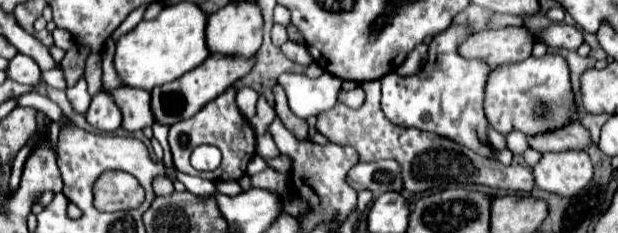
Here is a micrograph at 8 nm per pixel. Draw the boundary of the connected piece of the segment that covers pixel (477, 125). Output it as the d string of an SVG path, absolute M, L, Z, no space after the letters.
M452 25L446 31L438 33L432 43L430 43L430 59L428 63L436 65L434 73L428 73L428 77L424 75L410 75L410 77L400 77L396 73L390 73L386 77L382 77L382 111L386 115L386 119L390 119L394 125L400 127L412 127L412 129L420 129L420 131L430 131L436 133L440 137L452 139L460 145L466 145L468 149L472 149L478 155L484 157L492 157L492 145L486 137L486 127L488 121L484 117L484 85L490 73L490 67L486 67L486 63L478 61L478 59L462 59L458 55L458 43L462 43L468 37L468 29L462 25Z

